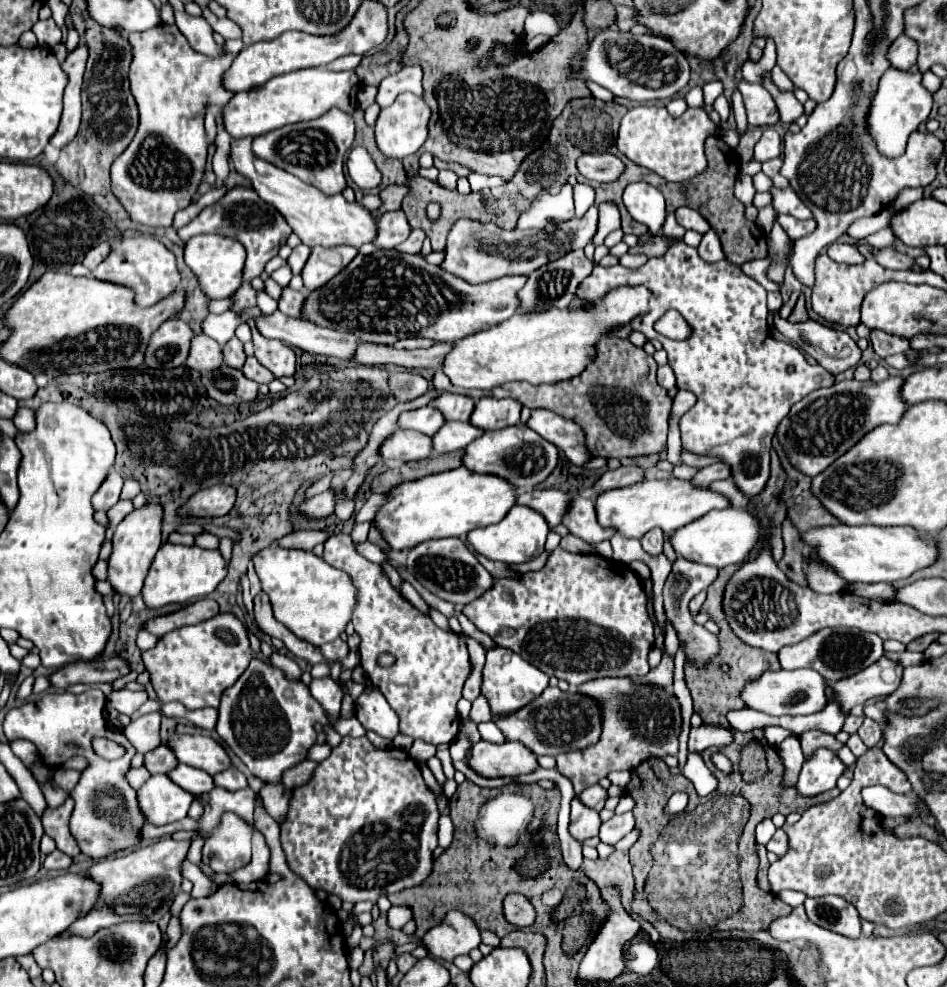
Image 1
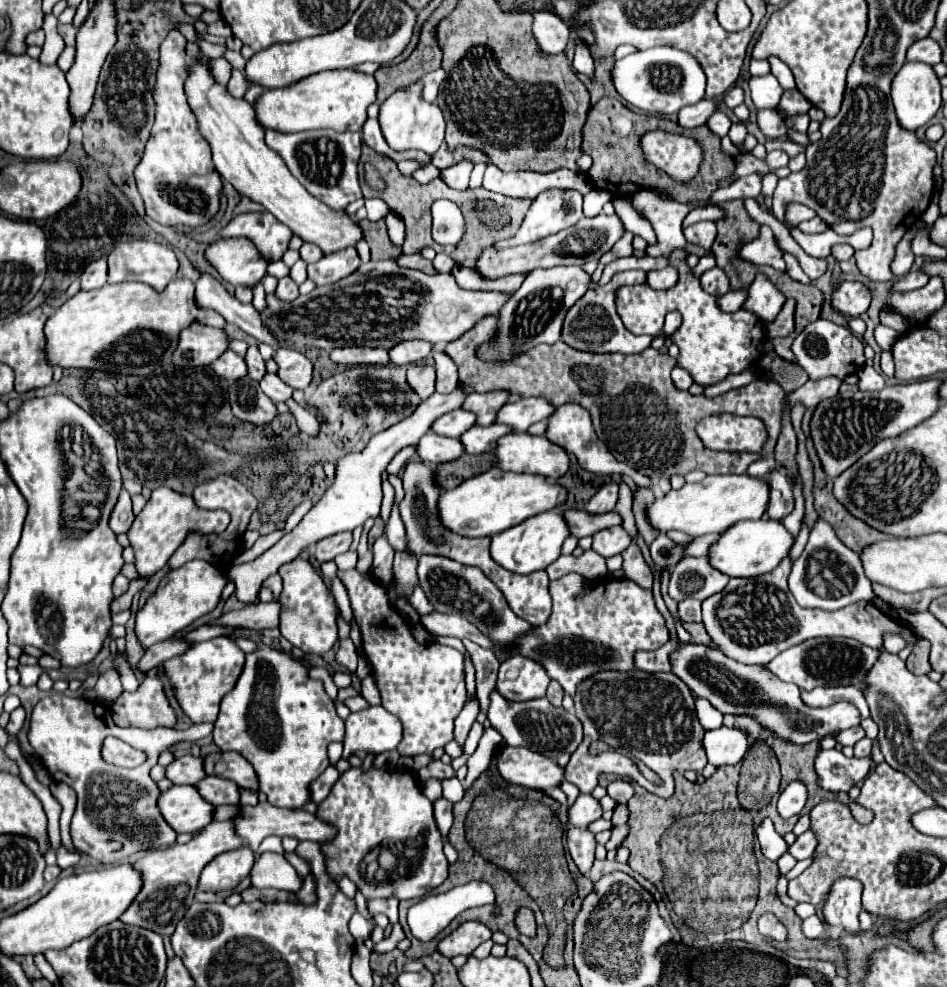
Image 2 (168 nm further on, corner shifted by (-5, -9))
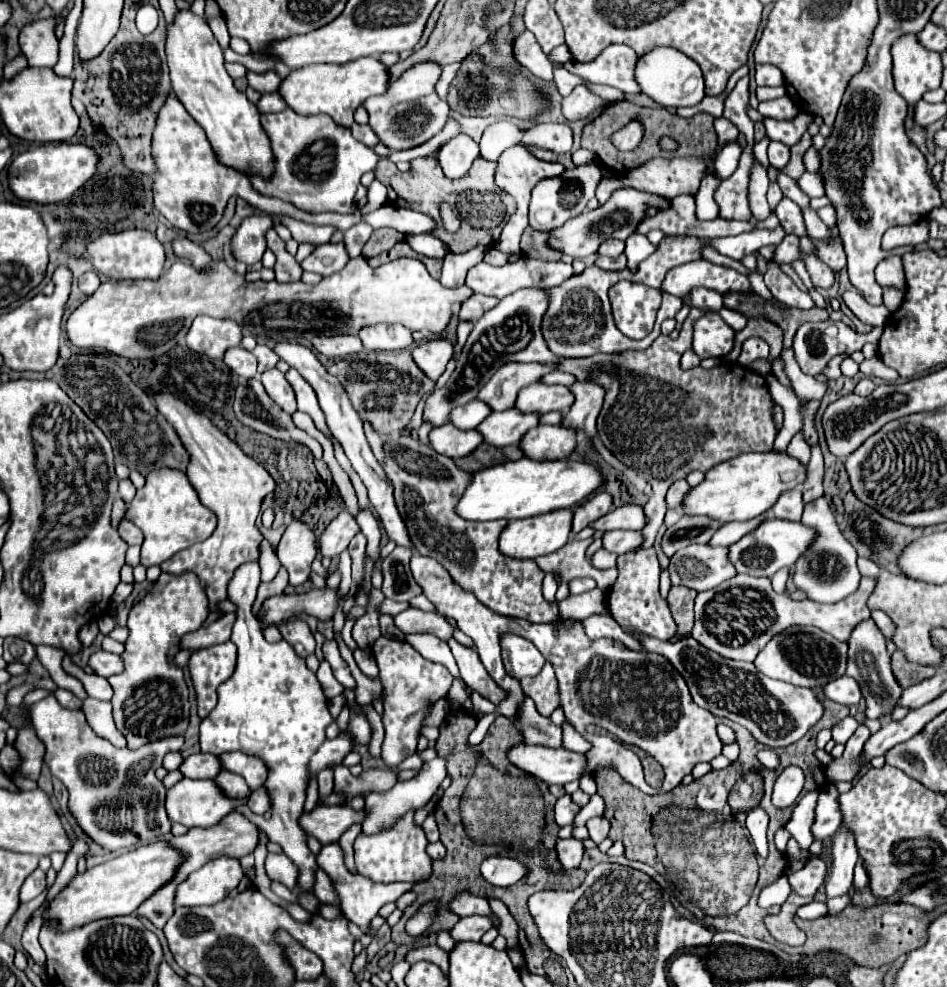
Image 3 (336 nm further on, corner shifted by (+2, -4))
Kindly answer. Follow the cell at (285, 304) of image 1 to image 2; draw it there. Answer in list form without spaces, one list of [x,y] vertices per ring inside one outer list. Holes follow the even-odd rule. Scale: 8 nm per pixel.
[[[283,277],[283,279],[279,279],[279,285],[277,285],[275,295],[277,295],[277,299],[291,303],[293,299],[299,297],[299,287],[289,277]]]

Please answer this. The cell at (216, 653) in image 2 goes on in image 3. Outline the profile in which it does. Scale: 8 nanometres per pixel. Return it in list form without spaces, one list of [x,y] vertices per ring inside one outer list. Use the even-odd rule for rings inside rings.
[[[232,642],[202,648],[190,658],[190,674],[198,692],[198,714],[206,718],[218,702],[216,688],[234,674],[236,646]]]

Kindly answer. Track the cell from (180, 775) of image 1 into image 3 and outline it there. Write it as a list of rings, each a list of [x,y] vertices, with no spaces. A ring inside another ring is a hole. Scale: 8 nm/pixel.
[[[222,770],[216,778],[216,784],[230,796],[230,798],[244,798],[246,794],[250,794],[250,788],[246,784],[246,780],[234,772]]]

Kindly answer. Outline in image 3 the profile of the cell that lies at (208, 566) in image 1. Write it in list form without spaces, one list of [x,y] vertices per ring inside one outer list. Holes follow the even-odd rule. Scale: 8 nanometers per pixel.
[[[194,574],[170,576],[160,590],[156,582],[150,596],[144,596],[132,606],[128,616],[130,636],[120,656],[124,662],[124,672],[108,678],[114,690],[114,722],[116,728],[126,736],[128,748],[136,750],[146,742],[156,742],[186,732],[190,720],[190,694],[184,680],[184,670],[178,668],[172,658],[180,652],[178,644],[182,636],[196,632],[208,618],[208,612],[208,598],[202,594]]]

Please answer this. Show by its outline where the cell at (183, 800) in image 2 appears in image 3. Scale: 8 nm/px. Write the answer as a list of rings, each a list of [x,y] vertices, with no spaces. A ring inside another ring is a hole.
[[[184,778],[174,788],[168,790],[166,812],[168,812],[168,818],[172,822],[180,822],[180,824],[184,824],[188,828],[192,828],[192,826],[208,828],[208,826],[218,824],[226,814],[232,814],[244,802],[246,800],[234,800],[234,798],[226,796],[224,790],[214,780],[192,780],[192,778]]]

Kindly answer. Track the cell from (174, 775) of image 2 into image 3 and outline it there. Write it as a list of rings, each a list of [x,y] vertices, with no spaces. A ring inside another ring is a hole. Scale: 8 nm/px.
[[[194,754],[188,756],[184,760],[184,764],[180,766],[180,772],[186,778],[216,778],[222,772],[222,764],[220,758],[214,754]]]

